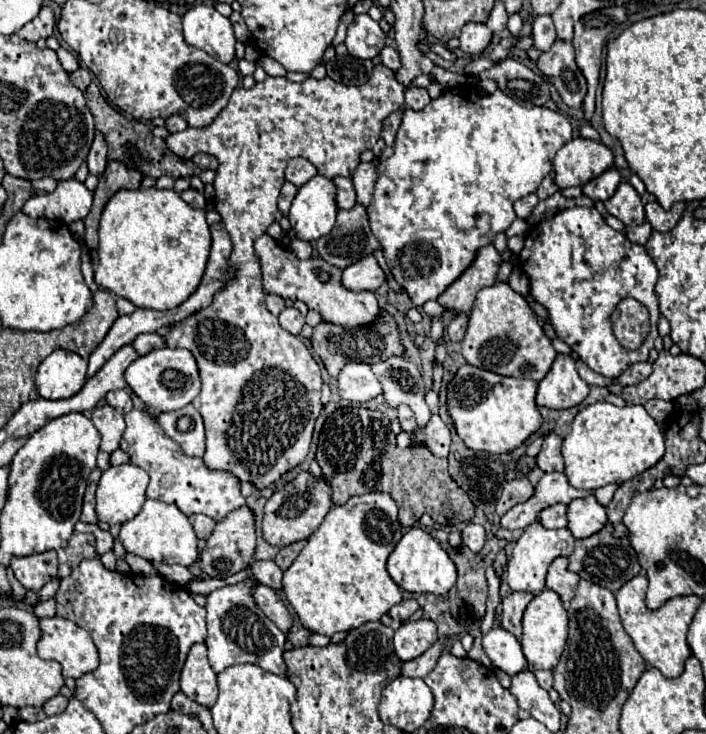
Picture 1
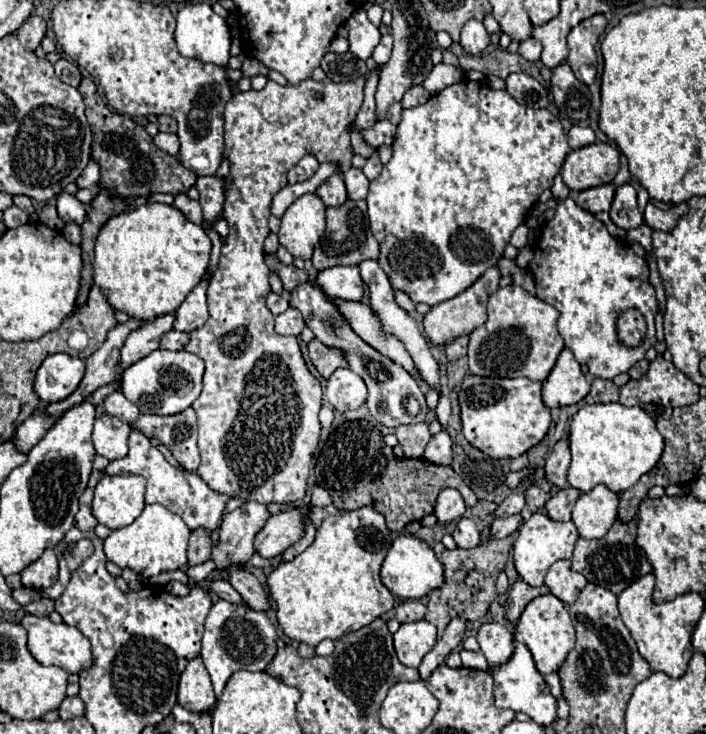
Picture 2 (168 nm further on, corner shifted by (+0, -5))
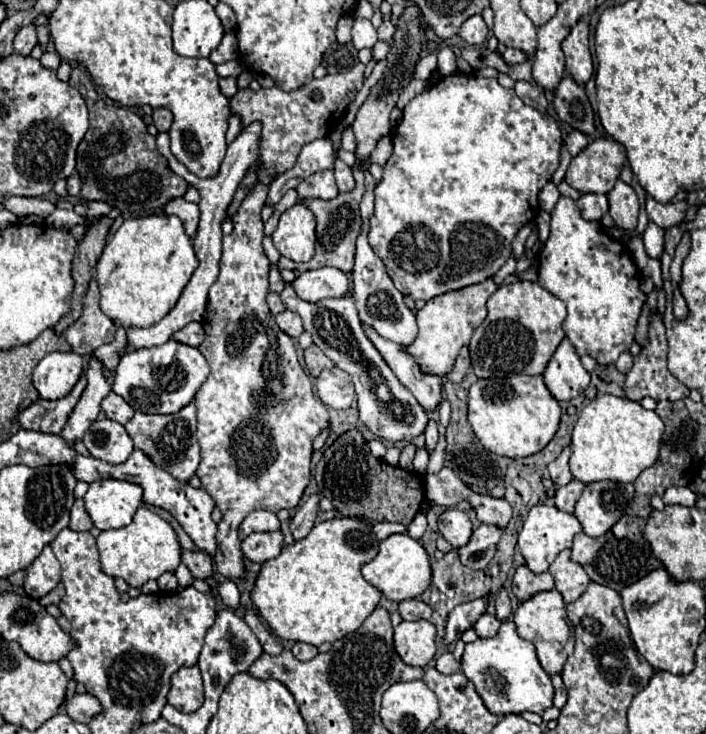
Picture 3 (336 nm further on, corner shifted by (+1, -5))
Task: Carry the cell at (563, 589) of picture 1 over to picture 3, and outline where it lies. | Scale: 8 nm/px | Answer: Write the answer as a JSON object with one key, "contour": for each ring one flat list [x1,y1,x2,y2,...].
{"contour":[[565,549,559,553,559,557,551,563,549,573,555,577,555,587,563,595,565,603,571,603,583,595,587,585,591,583,589,575,583,571,583,567,575,561,571,561,571,551]]}

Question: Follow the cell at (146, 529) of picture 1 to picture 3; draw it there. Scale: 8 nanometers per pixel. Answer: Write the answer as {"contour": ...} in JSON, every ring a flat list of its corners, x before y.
{"contour":[[139,507,127,527,103,531,97,537,97,549,101,555,101,571,113,579,125,579,131,587,141,587,143,583,157,579,165,571,175,571,181,563,181,545,173,527,149,507]]}

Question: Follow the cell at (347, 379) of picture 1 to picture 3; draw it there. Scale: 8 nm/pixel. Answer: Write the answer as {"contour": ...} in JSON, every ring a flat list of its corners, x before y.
{"contour":[[339,367,323,369,317,377,317,395,325,405,333,409,347,409,355,397,351,375]]}

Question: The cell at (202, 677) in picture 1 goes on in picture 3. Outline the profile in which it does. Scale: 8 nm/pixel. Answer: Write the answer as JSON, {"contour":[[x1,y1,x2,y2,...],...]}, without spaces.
{"contour":[[181,667,171,677,171,689,167,693,169,705,183,713,193,713,203,705,203,679,199,667]]}

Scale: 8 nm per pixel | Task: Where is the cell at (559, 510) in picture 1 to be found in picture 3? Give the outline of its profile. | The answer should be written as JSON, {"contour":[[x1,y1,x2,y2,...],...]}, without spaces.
{"contour":[[573,479,571,483,559,487,559,489,557,489,557,495,555,495,555,505,557,505,557,509,567,511,567,513,573,513,575,503,579,501,583,489,585,489,585,485,583,485,581,481,577,481,577,479]]}

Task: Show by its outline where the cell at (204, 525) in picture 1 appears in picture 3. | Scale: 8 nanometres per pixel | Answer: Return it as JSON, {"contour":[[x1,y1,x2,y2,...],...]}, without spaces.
{"contour":[[183,551,181,561,187,565,187,569,191,571,191,575,195,579,209,579,213,575,213,559,211,555,199,551]]}

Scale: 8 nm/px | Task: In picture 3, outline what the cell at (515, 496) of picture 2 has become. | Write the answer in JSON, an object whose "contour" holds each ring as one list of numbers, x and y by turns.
{"contour":[[471,493,471,495,467,495,467,501,477,511,477,519,481,523,495,525,495,527,503,529,511,519,511,505,505,499,495,499,491,495]]}

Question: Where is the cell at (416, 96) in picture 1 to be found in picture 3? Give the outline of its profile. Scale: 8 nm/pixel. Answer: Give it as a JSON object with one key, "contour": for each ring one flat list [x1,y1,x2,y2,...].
{"contour":[[413,79,405,89,403,89,403,93,401,93,401,97,399,97,399,103,397,103,397,107,399,109,403,109,413,97,417,97,419,93,423,93,425,89,427,89,427,81,417,81,417,79]]}

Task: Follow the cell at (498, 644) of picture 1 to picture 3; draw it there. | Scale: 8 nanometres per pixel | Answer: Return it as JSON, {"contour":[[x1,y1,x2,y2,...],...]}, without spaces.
{"contour":[[485,613,485,615,479,617,479,621,473,627,475,627,479,637,493,637,499,631,499,625,501,625,501,621,495,615]]}

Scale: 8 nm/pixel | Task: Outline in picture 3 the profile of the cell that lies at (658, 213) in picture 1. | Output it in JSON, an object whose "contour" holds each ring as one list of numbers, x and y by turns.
{"contour":[[647,197,647,215,649,221,657,223,663,229,669,229,673,225,679,225,685,217,687,211,687,203,685,201,677,201,677,203,659,203,653,197]]}

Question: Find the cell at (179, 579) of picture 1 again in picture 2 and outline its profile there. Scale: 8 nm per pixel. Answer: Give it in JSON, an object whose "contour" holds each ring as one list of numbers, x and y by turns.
{"contour":[[208,581,208,591,230,603,244,603,242,597,238,595,238,591,228,581]]}

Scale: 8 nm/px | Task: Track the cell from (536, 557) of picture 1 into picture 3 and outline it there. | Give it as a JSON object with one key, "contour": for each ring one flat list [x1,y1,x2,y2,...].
{"contour":[[535,505,531,507,525,523,523,523,523,529,519,533,519,549,525,557,525,563,527,567,533,571,533,573,543,573,549,569,549,565,555,561,555,557,563,551,563,549,569,549,571,547,571,541,573,541,573,535,577,535,581,531,581,523,579,519,573,515,573,513,565,513,565,511,559,511,555,505]]}

